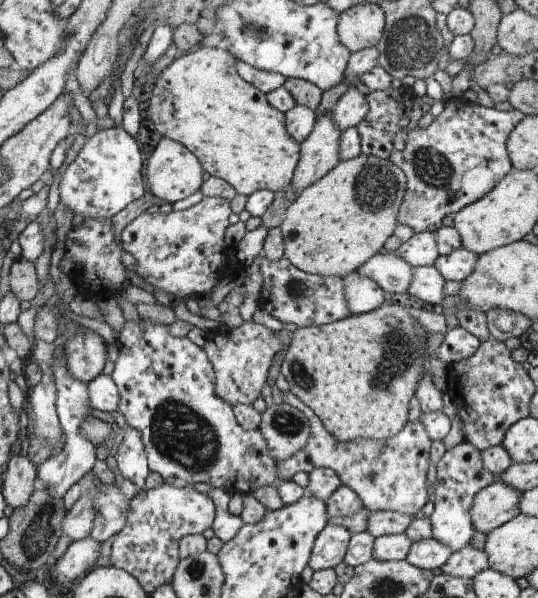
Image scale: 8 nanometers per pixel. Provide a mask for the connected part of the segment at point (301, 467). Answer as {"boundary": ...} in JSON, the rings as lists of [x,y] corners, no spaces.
{"boundary":[[[290,390],[280,392],[281,401],[300,410],[310,424],[310,438],[296,454],[286,460],[276,461],[280,483],[290,481],[298,472],[309,474],[314,468],[328,467],[340,478],[341,485],[348,486],[358,494],[363,508],[372,512],[397,511],[417,517],[429,502],[426,480],[430,466],[431,439],[420,420],[407,422],[406,426],[390,439],[368,439],[359,437],[348,442],[338,442],[326,432],[314,412],[292,394]]]}

